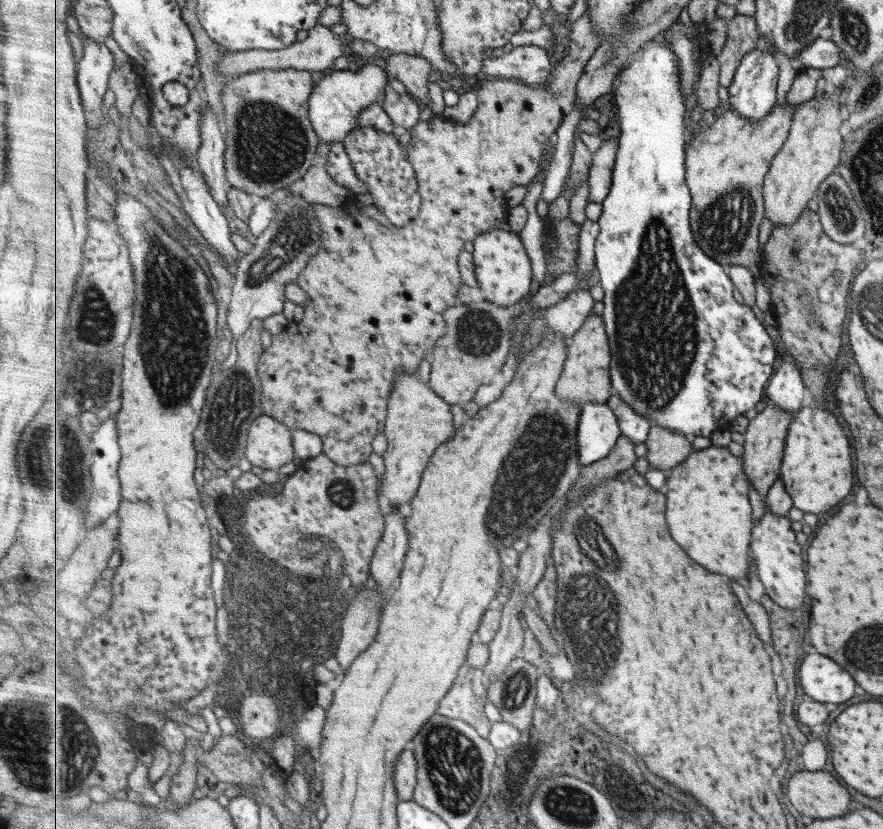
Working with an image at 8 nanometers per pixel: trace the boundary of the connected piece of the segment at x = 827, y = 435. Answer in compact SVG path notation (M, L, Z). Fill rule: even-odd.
M803 407L795 416L788 432L780 478L784 480L795 507L806 513L821 514L839 504L841 498L851 492L851 448L831 413L819 408Z

